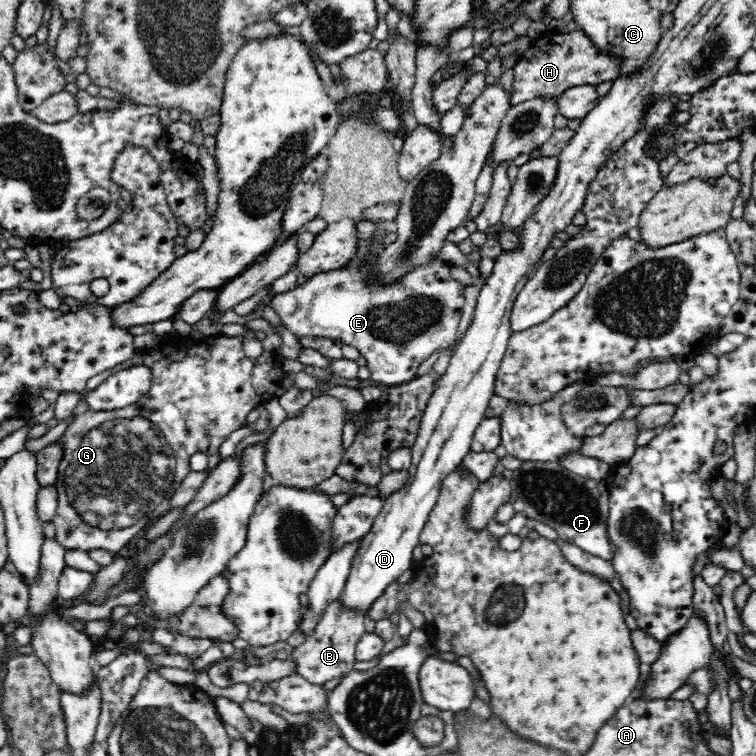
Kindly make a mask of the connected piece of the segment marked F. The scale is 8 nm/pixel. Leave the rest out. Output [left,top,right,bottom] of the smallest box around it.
[493,460,613,560]

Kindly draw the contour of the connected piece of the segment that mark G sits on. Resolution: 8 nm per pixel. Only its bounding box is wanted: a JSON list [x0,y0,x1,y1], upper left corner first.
[52,329,286,556]

